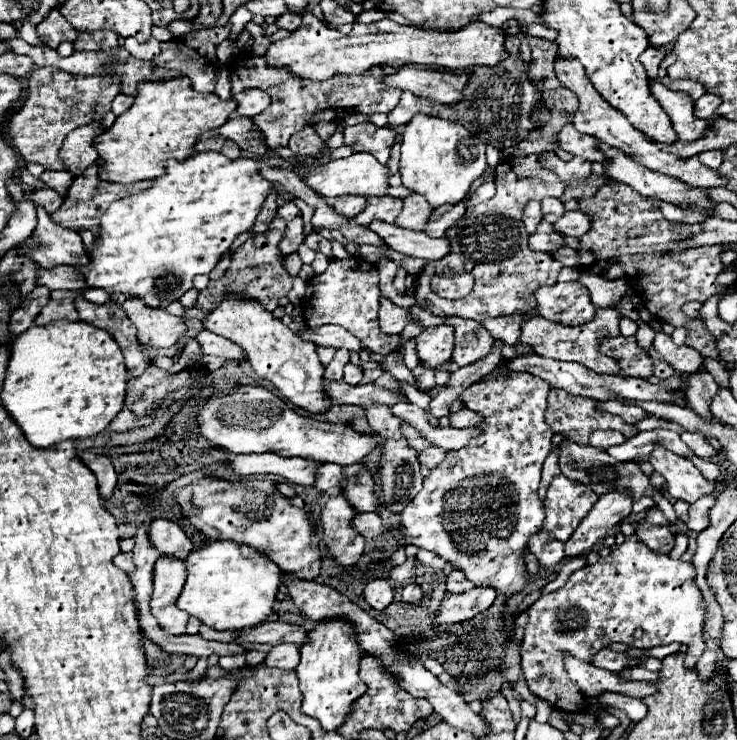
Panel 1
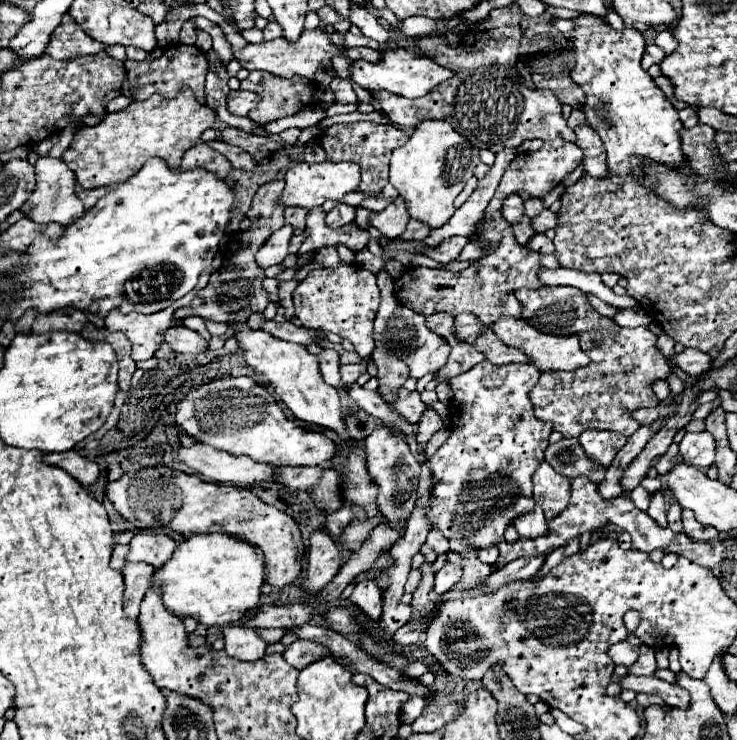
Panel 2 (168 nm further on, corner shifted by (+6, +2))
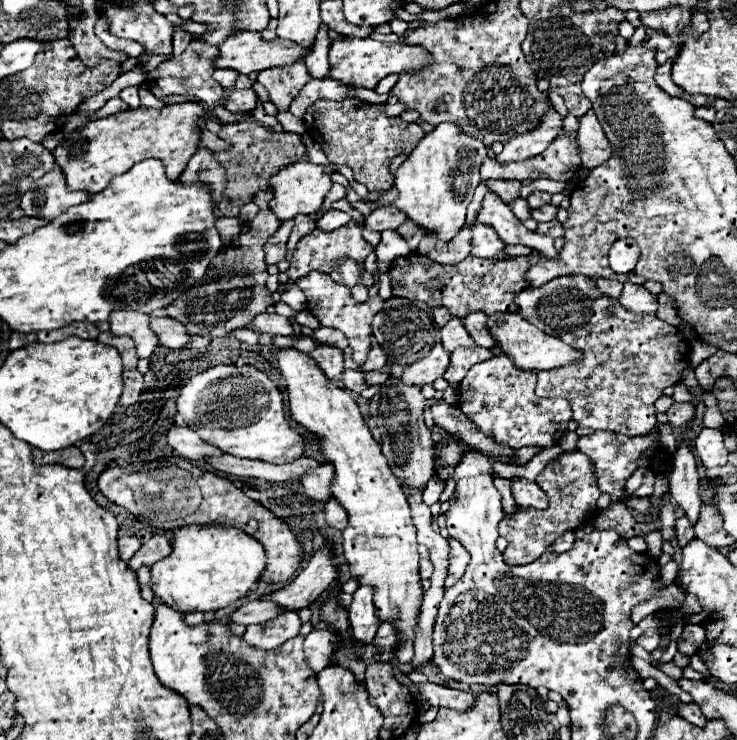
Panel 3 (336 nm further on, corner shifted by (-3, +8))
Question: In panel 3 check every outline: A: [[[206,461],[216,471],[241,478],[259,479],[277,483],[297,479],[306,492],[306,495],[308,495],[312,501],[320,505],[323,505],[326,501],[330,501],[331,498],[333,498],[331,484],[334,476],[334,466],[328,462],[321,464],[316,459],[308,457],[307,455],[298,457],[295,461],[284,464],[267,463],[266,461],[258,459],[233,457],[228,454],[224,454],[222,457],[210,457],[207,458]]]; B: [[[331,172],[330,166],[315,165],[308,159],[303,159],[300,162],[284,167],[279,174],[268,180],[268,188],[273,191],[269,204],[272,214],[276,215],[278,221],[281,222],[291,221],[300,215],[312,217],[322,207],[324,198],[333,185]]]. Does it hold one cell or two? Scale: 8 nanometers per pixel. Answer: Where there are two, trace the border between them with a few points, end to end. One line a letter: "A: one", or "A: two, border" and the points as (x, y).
A: two, border (321, 464), (309, 469), (299, 480)
B: one

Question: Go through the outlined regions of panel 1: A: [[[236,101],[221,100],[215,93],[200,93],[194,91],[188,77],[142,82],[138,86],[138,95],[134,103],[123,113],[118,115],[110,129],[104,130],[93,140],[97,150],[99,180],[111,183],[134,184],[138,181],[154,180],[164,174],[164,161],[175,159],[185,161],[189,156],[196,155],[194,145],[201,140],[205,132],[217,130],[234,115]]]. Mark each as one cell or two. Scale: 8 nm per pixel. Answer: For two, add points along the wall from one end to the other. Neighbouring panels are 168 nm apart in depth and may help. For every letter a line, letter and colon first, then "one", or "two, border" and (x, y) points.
A: one

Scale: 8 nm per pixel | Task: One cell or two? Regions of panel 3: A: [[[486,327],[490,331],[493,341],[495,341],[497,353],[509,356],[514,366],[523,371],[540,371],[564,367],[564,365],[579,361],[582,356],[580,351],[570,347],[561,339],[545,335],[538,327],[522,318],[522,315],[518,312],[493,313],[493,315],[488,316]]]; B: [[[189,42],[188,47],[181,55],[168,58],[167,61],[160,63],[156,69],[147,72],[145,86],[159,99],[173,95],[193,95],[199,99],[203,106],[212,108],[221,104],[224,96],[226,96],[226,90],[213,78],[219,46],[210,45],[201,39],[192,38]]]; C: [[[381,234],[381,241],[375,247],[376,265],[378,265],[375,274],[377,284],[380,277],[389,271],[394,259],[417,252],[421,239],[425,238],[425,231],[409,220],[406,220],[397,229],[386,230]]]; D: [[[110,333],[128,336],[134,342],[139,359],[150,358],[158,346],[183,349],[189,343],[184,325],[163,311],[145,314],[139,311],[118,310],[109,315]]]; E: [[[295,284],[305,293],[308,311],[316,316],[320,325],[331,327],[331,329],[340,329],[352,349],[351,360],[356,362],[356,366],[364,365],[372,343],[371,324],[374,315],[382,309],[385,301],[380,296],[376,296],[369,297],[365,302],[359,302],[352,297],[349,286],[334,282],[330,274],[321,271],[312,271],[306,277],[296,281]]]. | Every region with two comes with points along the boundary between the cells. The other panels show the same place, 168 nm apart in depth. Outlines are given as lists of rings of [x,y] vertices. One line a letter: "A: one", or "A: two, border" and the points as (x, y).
A: one
B: one
C: two, border (395, 230), (404, 240), (412, 251)
D: two, border (149, 314), (148, 325), (157, 338), (159, 345)
E: one

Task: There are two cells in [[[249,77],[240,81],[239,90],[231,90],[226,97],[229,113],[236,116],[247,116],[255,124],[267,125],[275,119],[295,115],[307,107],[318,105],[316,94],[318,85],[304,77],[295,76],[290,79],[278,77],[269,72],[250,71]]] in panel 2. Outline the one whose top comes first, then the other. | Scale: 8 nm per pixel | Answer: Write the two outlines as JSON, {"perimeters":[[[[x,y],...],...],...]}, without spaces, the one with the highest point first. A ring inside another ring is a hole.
{"perimeters":[[[[254,70],[250,71],[249,77],[240,81],[242,90],[254,91],[259,95],[260,101],[254,109],[249,111],[247,117],[254,121],[255,124],[267,125],[275,119],[289,117],[295,115],[307,107],[315,107],[318,105],[316,94],[318,85],[309,81],[304,77],[295,76],[290,79],[278,77],[269,72]]],[[[231,90],[226,97],[226,105],[229,113],[236,116],[247,116],[249,111],[257,107],[260,101],[259,95],[249,90]]]]}

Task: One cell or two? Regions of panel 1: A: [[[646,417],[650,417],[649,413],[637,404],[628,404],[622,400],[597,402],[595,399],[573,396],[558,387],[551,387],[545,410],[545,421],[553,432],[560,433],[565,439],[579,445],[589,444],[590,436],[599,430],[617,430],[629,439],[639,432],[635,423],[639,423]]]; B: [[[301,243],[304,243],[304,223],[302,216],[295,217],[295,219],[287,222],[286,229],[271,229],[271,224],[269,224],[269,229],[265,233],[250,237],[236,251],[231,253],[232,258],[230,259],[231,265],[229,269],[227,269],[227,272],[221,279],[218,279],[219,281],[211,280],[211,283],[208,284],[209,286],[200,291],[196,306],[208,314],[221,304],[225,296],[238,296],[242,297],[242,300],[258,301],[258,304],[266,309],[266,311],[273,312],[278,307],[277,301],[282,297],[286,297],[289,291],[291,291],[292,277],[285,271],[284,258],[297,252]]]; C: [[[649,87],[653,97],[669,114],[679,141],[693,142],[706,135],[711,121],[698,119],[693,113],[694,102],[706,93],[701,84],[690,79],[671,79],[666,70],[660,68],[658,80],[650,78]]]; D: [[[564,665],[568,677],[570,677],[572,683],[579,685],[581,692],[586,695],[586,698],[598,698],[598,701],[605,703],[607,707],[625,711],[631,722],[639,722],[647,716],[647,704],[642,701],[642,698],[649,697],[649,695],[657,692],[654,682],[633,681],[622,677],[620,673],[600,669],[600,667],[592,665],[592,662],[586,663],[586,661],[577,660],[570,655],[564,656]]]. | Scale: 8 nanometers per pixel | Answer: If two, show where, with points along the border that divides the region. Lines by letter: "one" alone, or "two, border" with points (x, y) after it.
A: two, border (600, 402), (599, 406), (602, 409), (617, 414), (626, 422), (634, 424)
B: two, border (286, 229), (277, 245), (277, 252), (283, 259)
C: two, border (658, 79), (667, 88), (682, 91), (694, 101)
D: two, border (597, 697), (607, 691), (618, 692), (641, 699)

